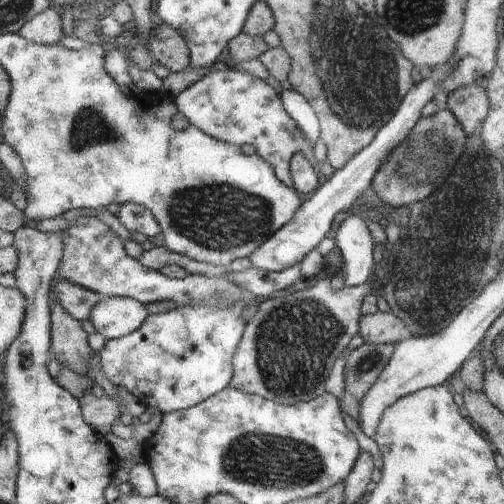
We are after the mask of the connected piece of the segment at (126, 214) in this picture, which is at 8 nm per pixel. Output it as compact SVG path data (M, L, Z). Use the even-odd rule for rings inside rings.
M140 204L122 205L118 218L127 230L142 233L149 239L163 232L163 226L159 224L155 214Z

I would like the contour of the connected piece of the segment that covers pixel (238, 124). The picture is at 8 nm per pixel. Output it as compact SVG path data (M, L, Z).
M228 69L222 72L212 71L206 78L188 88L176 98L180 111L192 125L198 125L212 137L242 147L251 144L256 154L268 161L274 168L280 181L290 189L295 189L291 176L291 160L296 152L304 153L313 166L316 163L312 146L306 141L302 132L296 127L294 120L286 113L283 103L276 92L264 82L258 86L256 98L244 98L242 90L246 90L246 82L242 80L261 80L246 71Z

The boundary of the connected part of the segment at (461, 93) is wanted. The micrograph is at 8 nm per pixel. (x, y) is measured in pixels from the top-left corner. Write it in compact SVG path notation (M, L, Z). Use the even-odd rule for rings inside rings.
M480 85L457 89L448 97L446 104L448 110L458 118L469 138L482 126L490 110L490 98L487 96L486 88Z

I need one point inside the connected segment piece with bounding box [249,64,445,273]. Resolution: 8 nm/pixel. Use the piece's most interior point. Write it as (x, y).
(289, 246)

